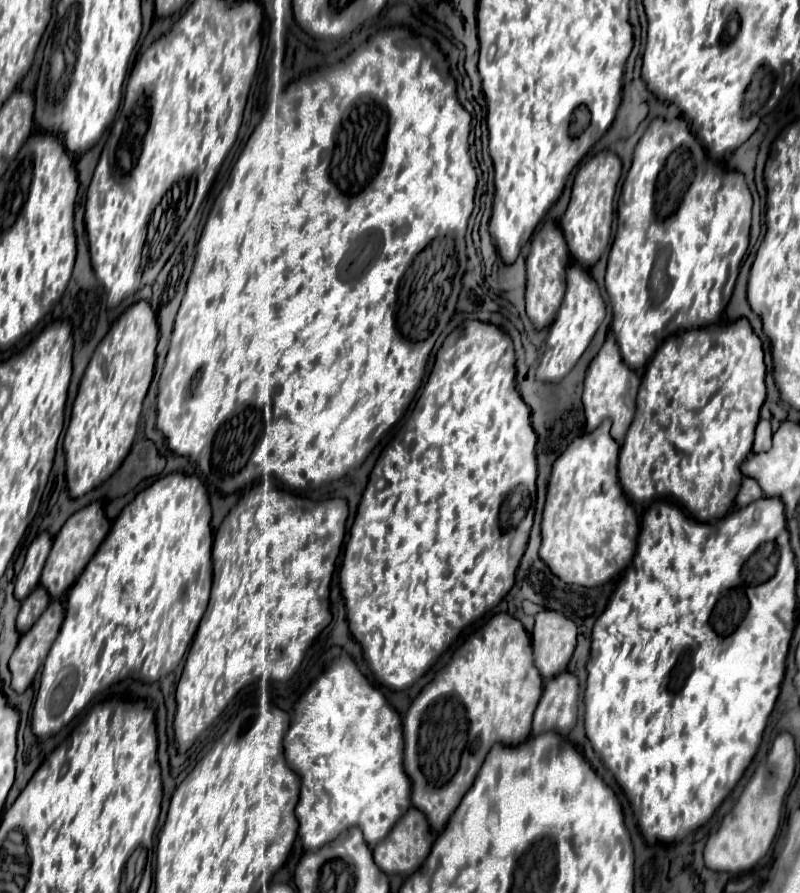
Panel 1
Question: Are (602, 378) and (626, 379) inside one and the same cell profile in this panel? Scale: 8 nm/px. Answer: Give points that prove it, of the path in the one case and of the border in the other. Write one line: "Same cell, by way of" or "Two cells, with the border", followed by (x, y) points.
Same cell, by way of (613, 376)

